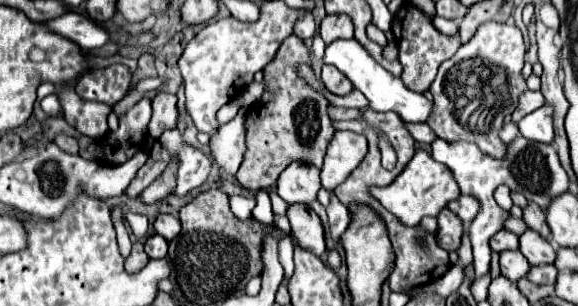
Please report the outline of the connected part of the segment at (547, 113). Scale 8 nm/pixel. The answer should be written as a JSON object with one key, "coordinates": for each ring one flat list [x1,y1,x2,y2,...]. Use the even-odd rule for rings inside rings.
{"coordinates":[[544,104,542,108,538,108,538,110,534,110,532,114,524,116,524,118,518,122,520,134,522,134,524,138,528,138,528,140,550,144,552,138,554,138,552,114,554,114,554,110,550,108,550,104]]}

